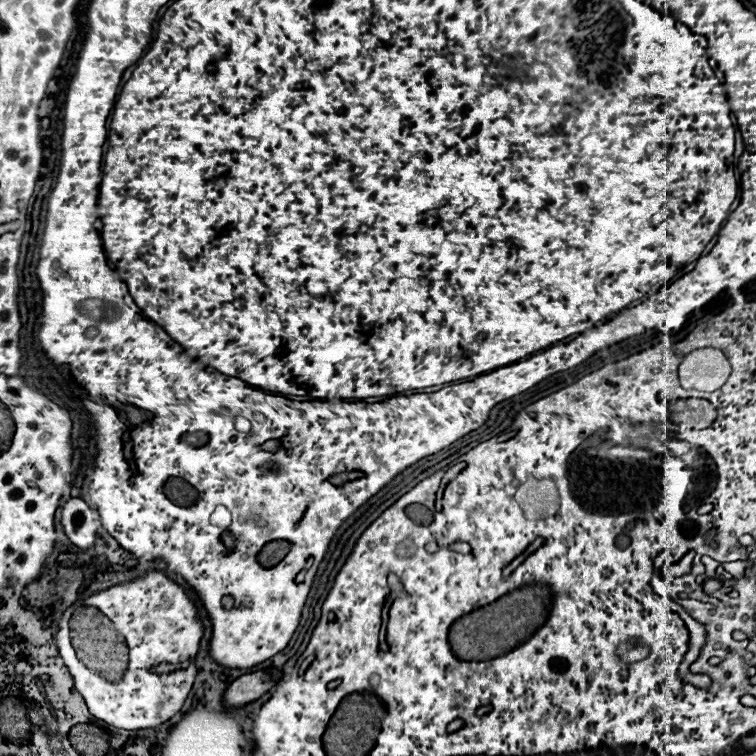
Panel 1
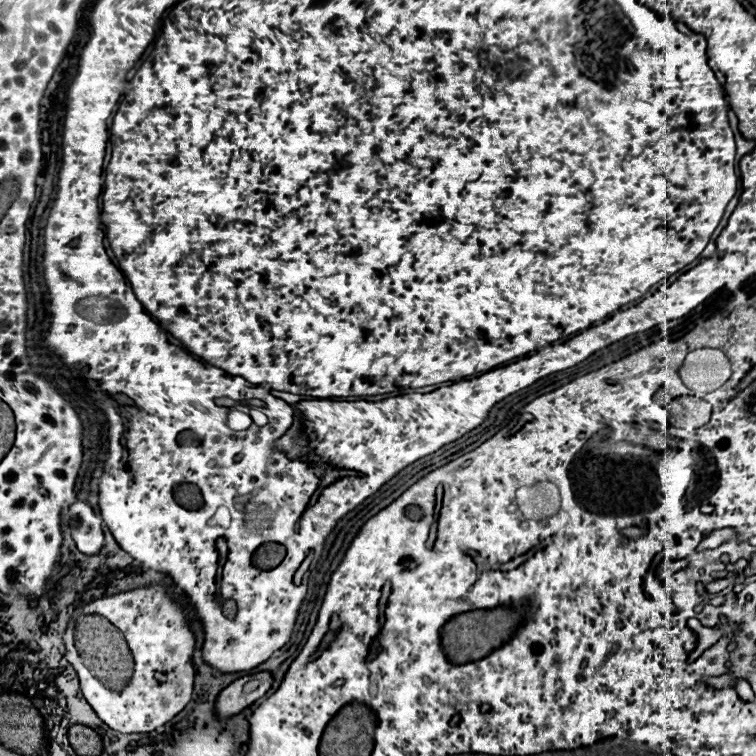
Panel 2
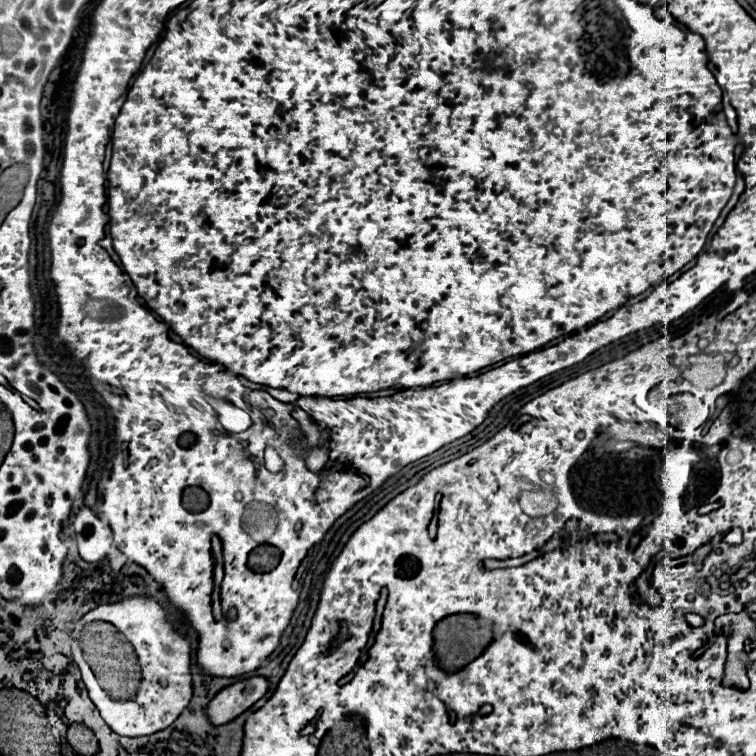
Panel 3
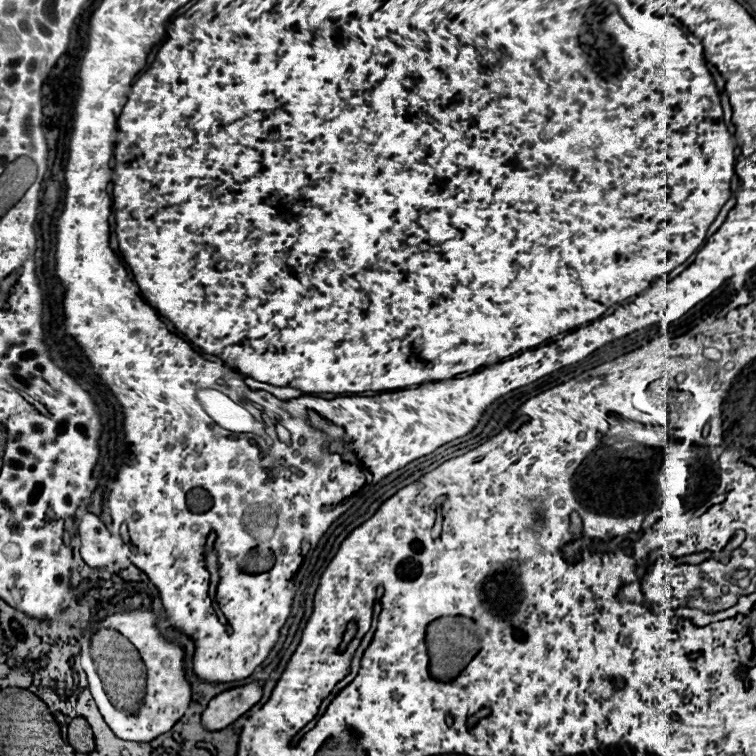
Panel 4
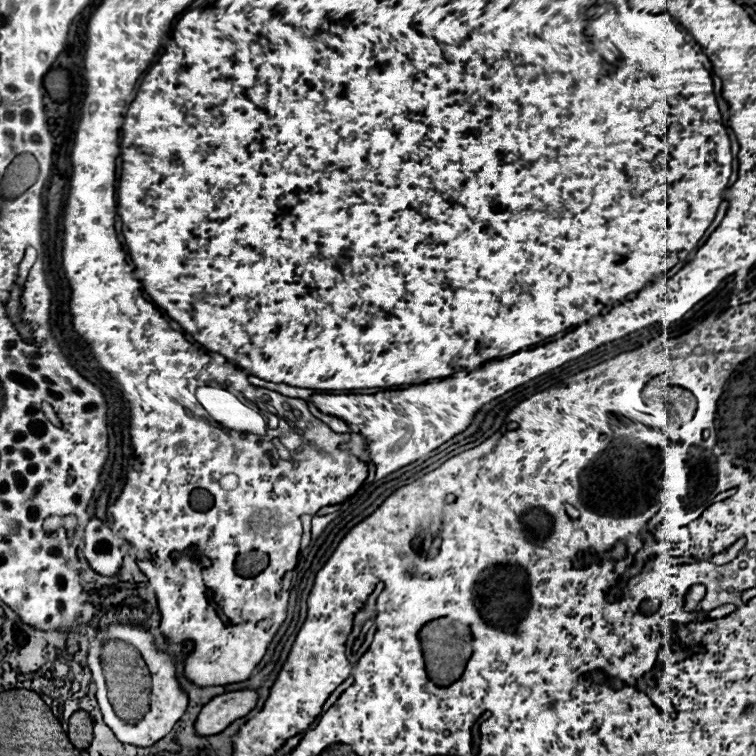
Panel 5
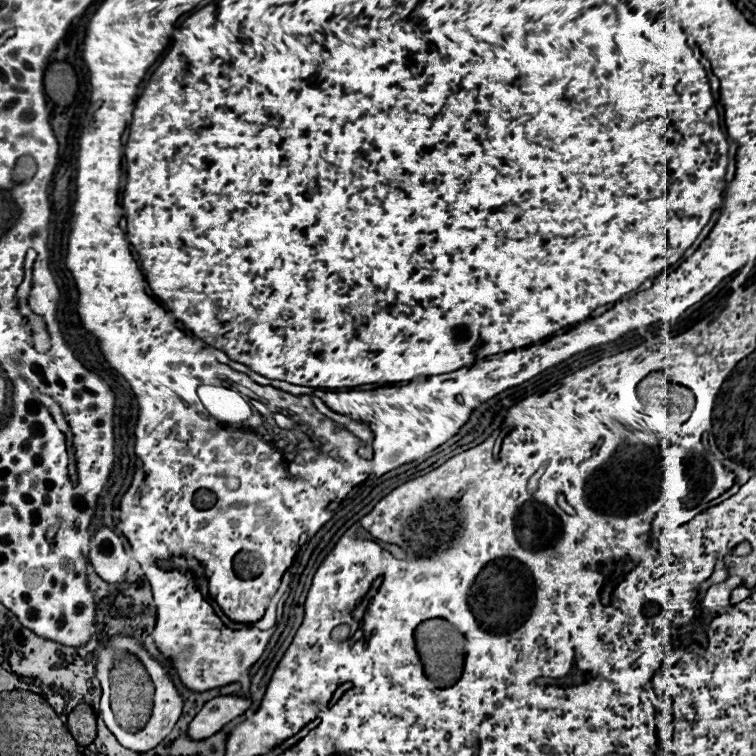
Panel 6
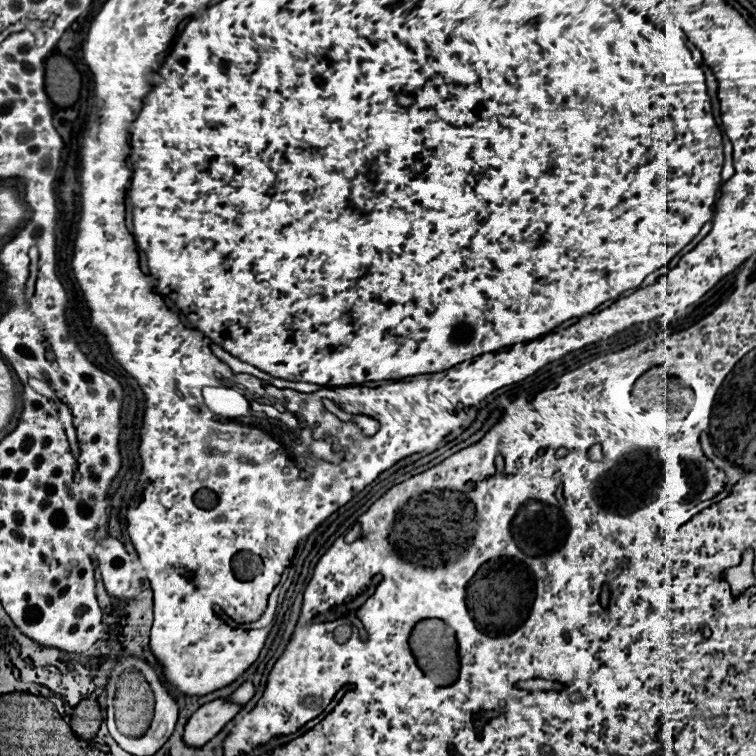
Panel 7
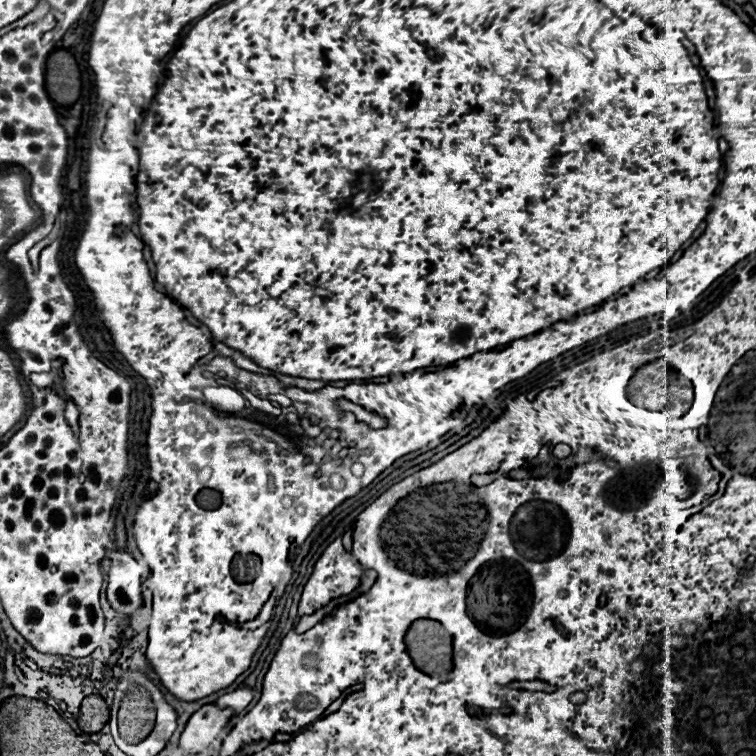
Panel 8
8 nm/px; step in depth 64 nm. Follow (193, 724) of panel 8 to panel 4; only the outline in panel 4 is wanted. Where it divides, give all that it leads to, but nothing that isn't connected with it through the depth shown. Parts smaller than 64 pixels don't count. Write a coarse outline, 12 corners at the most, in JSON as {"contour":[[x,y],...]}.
{"contour":[[262,682],[224,690],[202,712],[206,730],[222,730],[262,698]]}

